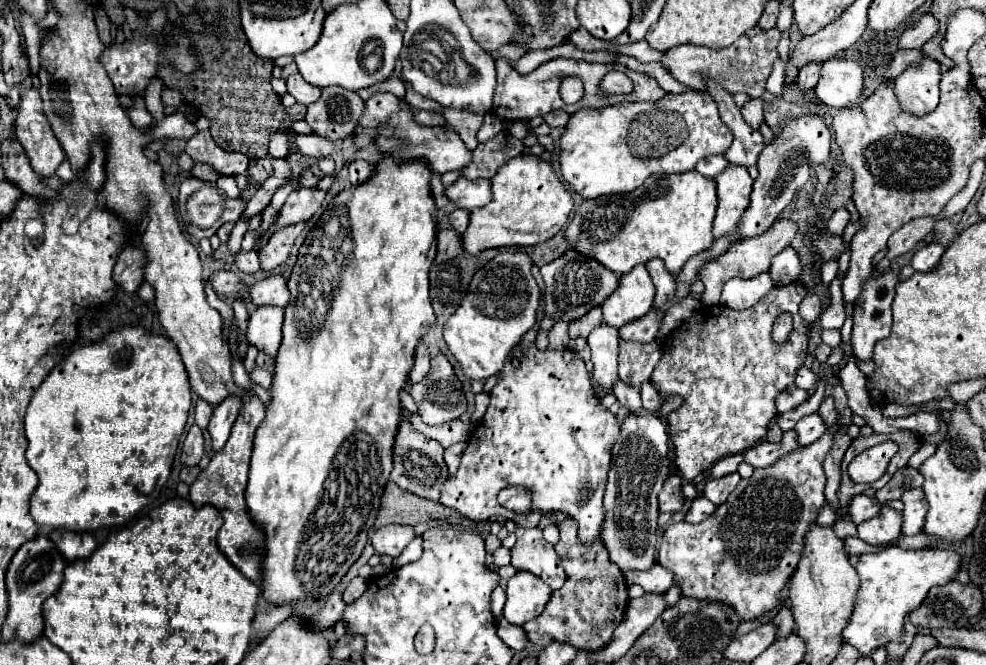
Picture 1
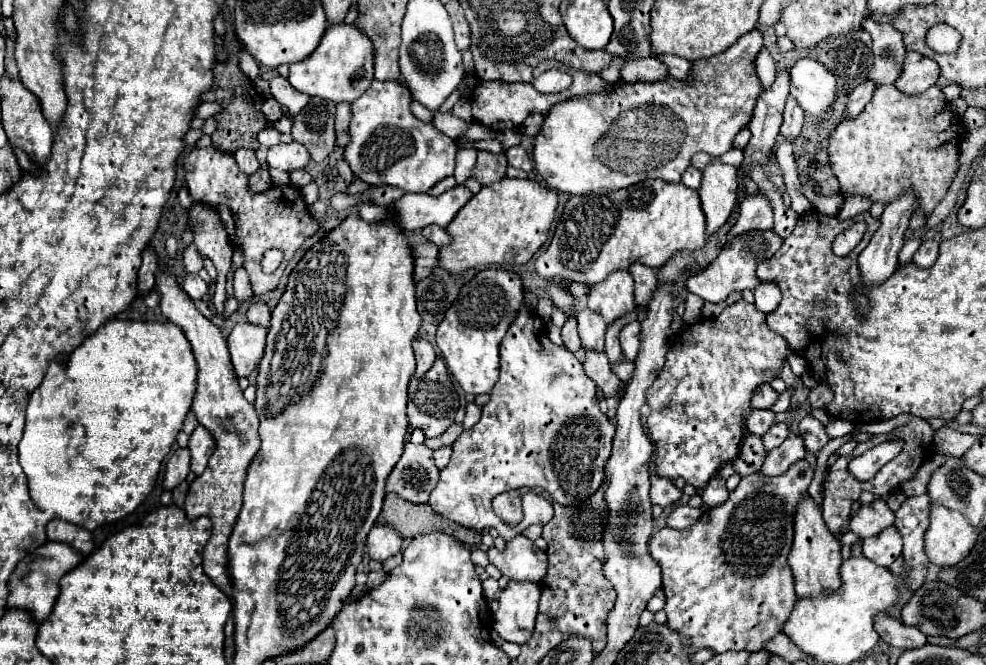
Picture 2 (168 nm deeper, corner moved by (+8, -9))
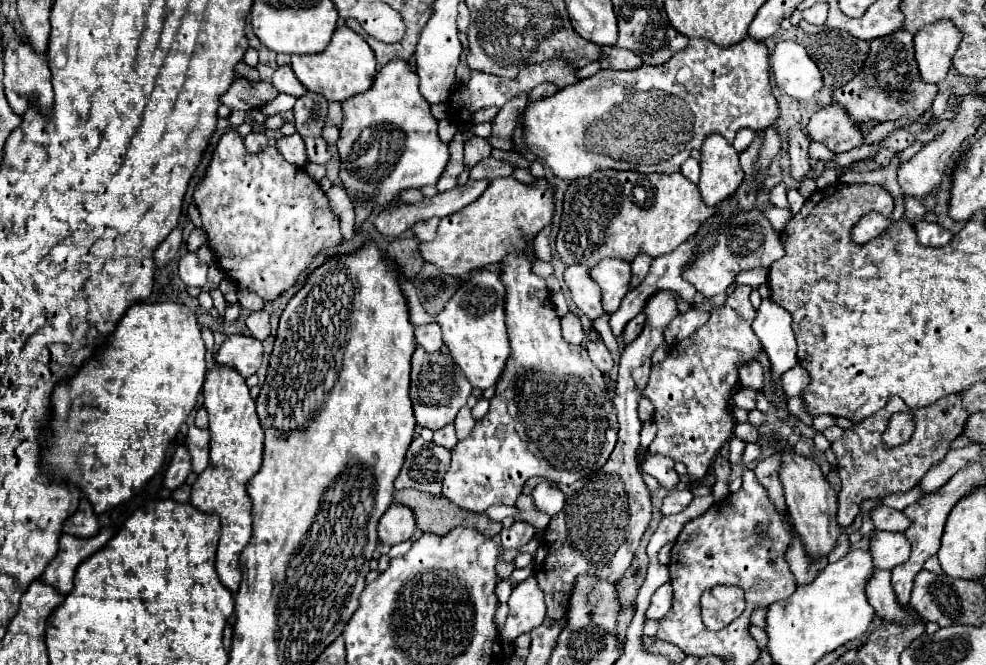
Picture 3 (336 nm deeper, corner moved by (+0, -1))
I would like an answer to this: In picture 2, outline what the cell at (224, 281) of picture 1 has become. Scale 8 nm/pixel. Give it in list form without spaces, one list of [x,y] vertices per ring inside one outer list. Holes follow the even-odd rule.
[[[188,274],[182,282],[182,288],[184,288],[184,292],[188,292],[188,296],[192,300],[200,300],[210,294],[210,286],[198,274]]]

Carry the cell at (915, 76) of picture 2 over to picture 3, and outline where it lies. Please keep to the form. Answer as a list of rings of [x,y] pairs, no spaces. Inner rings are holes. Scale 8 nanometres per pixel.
[[[948,20],[928,24],[914,36],[916,62],[924,82],[938,84],[946,78],[960,40],[960,30]]]

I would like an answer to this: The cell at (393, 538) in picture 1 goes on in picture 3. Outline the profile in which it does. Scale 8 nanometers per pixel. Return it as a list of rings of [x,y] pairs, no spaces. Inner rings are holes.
[[[394,502],[386,514],[382,516],[378,524],[378,536],[382,544],[400,544],[404,540],[410,540],[416,532],[416,518],[414,512],[408,506],[402,506]]]

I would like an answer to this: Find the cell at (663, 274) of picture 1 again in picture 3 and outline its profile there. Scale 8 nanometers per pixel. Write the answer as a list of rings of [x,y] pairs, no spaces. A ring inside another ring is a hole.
[[[638,254],[632,260],[632,280],[630,280],[630,288],[636,288],[642,282],[642,278],[646,278],[646,274],[650,270],[650,262],[652,262],[652,258],[646,256],[646,254]]]

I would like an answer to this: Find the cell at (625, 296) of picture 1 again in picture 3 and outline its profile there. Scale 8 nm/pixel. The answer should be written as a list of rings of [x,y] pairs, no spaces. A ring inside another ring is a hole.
[[[604,258],[592,270],[594,282],[602,288],[602,306],[608,314],[616,312],[624,294],[630,290],[630,262],[620,258]]]

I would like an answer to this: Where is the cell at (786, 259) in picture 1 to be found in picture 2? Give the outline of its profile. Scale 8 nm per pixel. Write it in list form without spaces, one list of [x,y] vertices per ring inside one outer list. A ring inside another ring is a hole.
[[[760,282],[756,288],[754,288],[754,304],[760,312],[768,314],[772,312],[778,304],[780,304],[780,290],[778,290],[778,284],[776,282]]]

